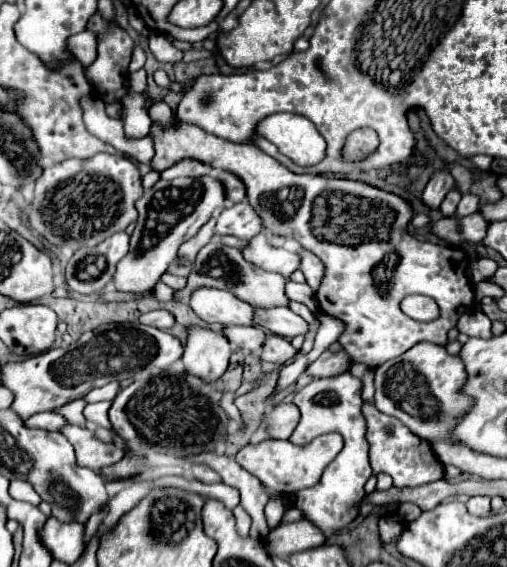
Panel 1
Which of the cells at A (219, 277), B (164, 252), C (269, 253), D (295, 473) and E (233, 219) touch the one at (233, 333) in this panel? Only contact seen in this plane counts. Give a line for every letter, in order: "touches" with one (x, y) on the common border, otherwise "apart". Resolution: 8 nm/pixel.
A: apart
B: apart
C: apart
D: apart
E: apart

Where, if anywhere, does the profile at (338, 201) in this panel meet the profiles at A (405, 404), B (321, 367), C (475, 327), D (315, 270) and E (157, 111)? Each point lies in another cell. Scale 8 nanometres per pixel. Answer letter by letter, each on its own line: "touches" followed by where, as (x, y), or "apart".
A: touches (408, 349)
B: touches (348, 355)
C: touches (461, 315)
D: touches (320, 261)
E: touches (165, 127)

